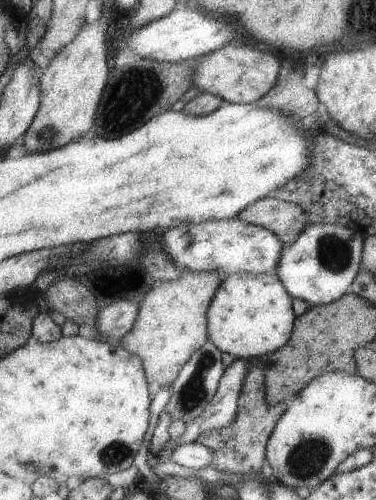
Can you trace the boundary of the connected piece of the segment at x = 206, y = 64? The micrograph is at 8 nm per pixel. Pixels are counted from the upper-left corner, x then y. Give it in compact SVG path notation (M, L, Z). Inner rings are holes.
M239 42L223 45L199 58L192 74L193 86L227 103L255 103L261 100L276 85L281 70L279 56Z

